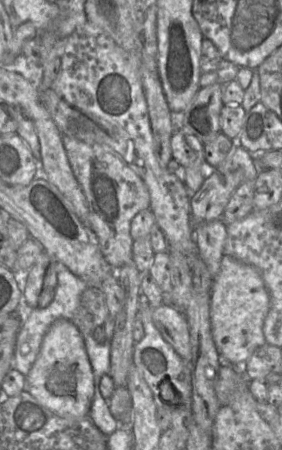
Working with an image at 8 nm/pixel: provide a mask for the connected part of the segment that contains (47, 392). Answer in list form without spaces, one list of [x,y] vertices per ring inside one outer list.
[[[58,319],[49,327],[40,352],[26,375],[26,391],[42,406],[61,417],[89,416],[94,396],[94,375],[83,337],[72,321]]]

